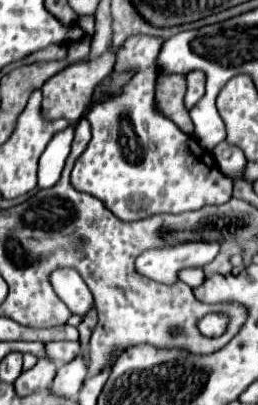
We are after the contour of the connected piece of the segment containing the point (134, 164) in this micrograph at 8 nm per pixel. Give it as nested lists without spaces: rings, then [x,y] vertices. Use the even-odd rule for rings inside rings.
[[[131,35],[123,41],[121,47],[117,47],[117,73],[131,73],[133,77],[125,83],[125,89],[121,89],[119,95],[107,97],[103,101],[97,101],[89,107],[87,119],[91,123],[91,141],[85,149],[85,153],[77,159],[71,183],[77,191],[85,191],[95,195],[105,203],[107,209],[111,209],[119,219],[123,221],[137,221],[151,217],[155,213],[185,213],[195,211],[205,205],[215,203],[227,203],[231,199],[231,187],[233,179],[223,175],[209,151],[203,151],[203,147],[197,143],[195,137],[185,135],[169,117],[165,117],[155,101],[155,83],[159,77],[157,69],[157,55],[161,51],[163,37],[153,35]]]

